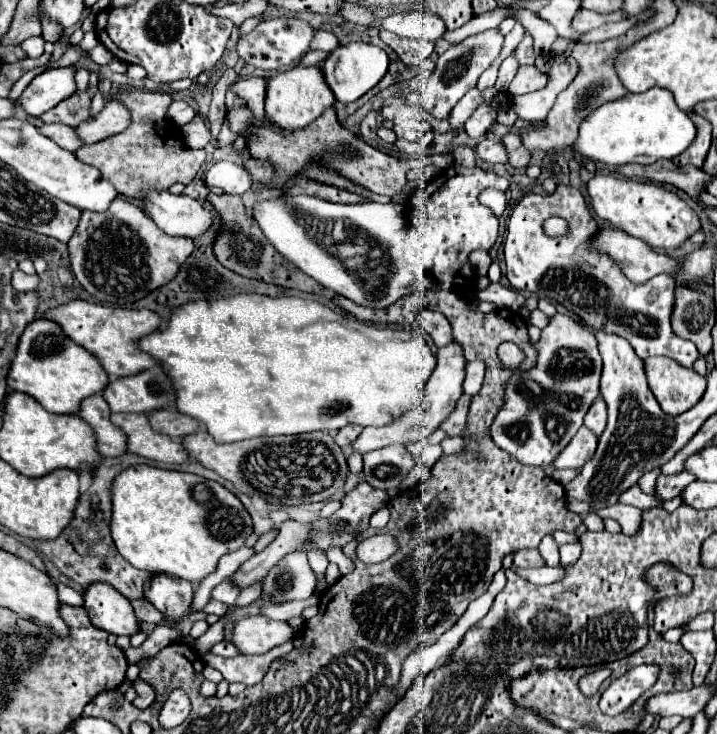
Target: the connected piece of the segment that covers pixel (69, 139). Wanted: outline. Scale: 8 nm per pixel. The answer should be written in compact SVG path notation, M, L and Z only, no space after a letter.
M42 124L38 126L38 130L68 152L76 152L76 148L82 146L78 144L78 138L74 136L74 128L66 128L64 124Z

